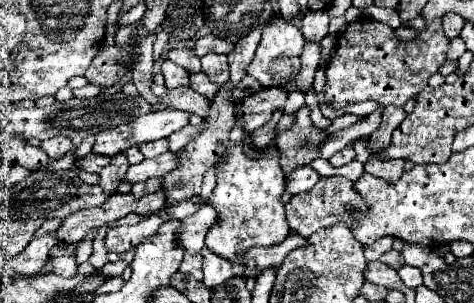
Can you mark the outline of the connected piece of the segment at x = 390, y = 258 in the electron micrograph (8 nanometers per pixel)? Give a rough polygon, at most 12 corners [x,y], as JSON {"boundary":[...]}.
{"boundary":[[386,251],[380,261],[390,265],[396,271],[404,265],[402,253]]}

